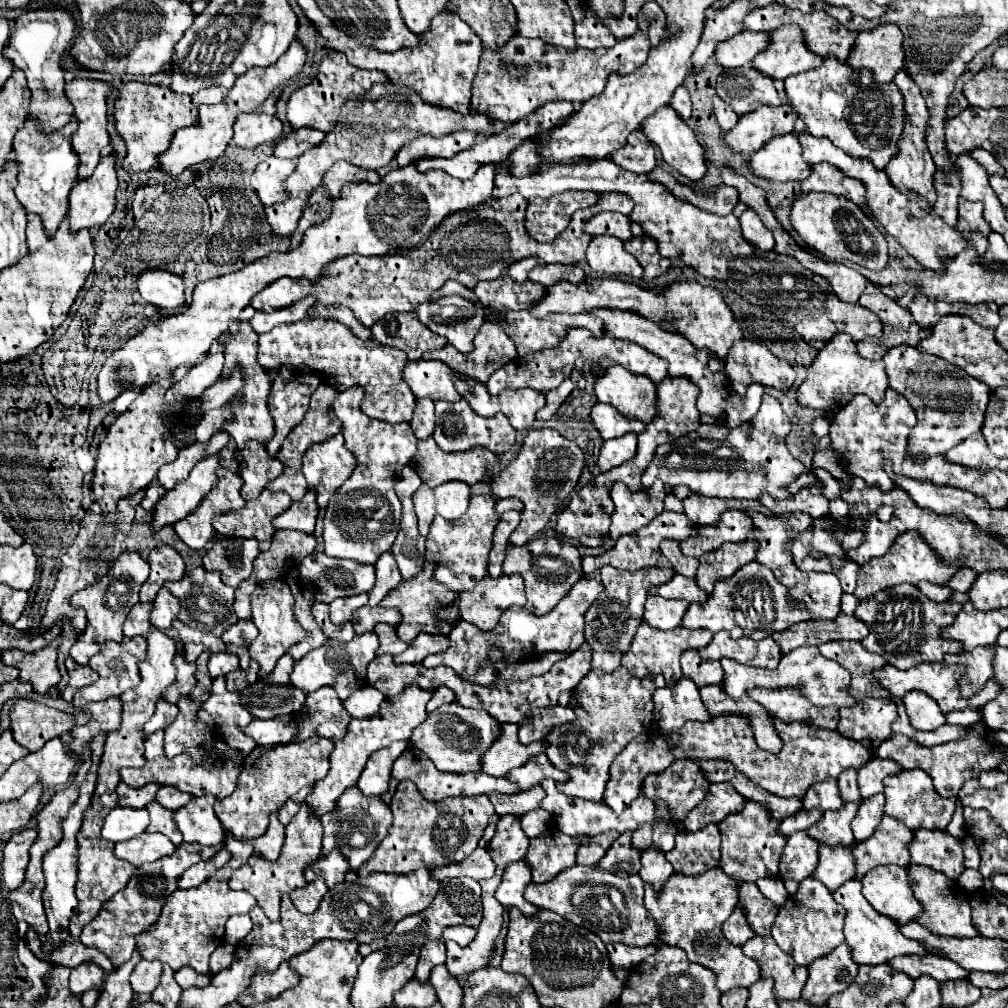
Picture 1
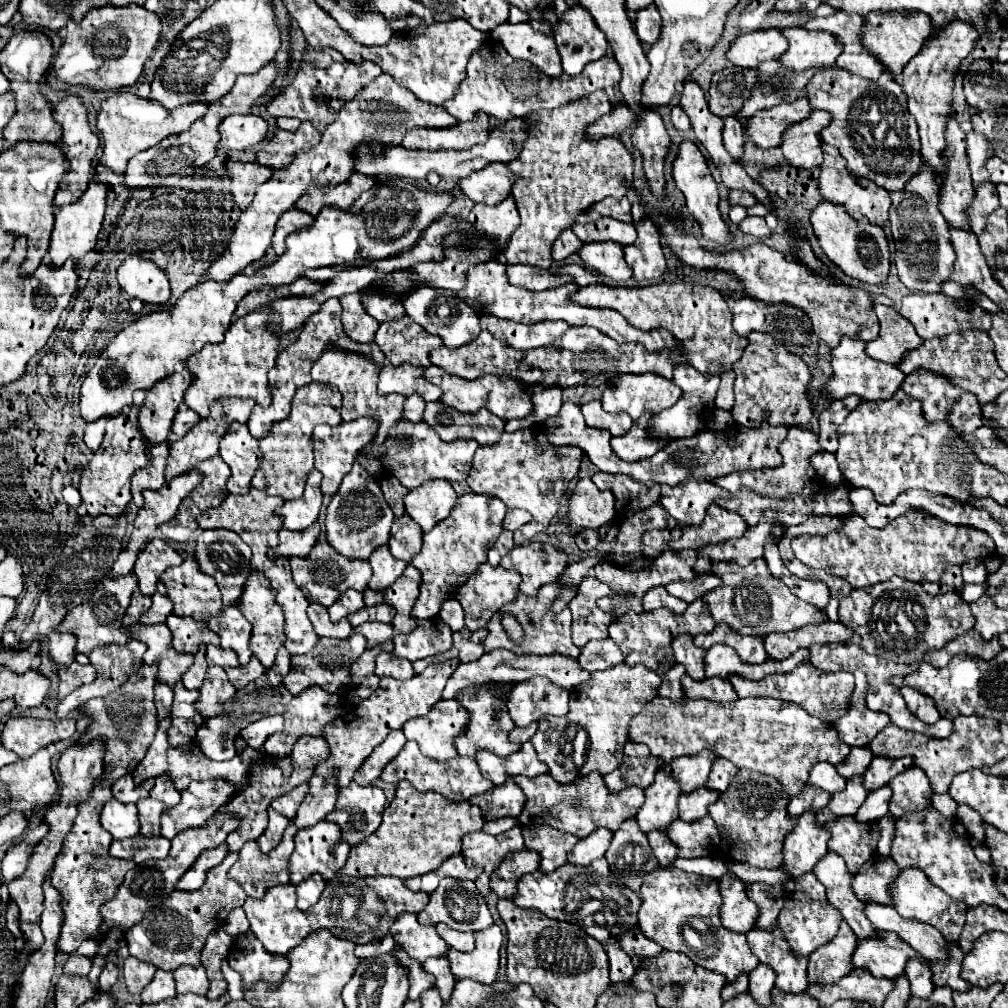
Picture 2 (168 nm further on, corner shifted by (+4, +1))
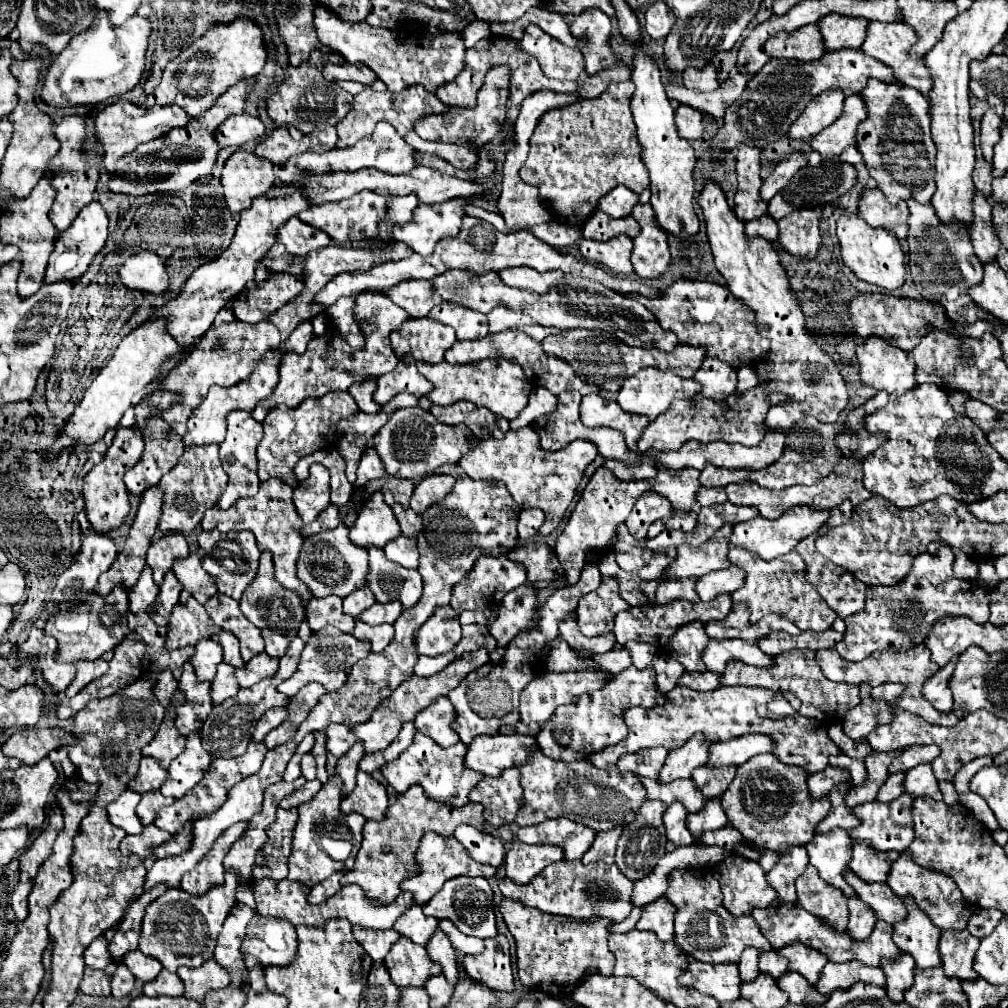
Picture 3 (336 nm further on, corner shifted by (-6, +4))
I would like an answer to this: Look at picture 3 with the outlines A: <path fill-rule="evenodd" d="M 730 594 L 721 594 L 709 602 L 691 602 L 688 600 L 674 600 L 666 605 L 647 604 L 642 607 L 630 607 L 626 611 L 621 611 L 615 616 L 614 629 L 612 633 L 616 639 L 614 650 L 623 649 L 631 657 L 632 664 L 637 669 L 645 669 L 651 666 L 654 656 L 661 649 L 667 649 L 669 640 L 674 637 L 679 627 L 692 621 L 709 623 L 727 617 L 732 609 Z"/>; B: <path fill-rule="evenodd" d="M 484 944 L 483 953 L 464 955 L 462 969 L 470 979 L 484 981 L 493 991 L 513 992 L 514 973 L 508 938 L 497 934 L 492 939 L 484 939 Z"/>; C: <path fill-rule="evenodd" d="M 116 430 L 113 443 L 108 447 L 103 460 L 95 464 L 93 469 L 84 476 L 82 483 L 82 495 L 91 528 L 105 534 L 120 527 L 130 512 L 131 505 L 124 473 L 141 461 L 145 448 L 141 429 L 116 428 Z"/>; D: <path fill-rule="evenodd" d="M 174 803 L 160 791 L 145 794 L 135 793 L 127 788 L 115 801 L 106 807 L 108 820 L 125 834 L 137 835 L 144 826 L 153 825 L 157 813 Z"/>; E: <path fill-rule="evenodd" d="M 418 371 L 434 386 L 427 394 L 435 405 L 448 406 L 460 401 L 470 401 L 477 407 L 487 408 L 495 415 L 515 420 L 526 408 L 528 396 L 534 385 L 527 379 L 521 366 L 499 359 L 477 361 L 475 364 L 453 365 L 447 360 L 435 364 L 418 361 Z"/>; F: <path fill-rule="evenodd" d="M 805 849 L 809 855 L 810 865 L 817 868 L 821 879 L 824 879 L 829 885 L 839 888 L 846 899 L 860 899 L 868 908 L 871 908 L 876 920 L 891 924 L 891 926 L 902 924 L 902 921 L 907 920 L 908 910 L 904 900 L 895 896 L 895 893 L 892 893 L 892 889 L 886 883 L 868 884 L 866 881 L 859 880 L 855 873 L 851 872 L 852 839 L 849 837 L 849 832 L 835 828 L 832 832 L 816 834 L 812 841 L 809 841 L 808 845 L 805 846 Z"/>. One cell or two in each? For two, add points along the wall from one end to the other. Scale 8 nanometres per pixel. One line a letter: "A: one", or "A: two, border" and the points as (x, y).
A: two, border (616, 642), (623, 644), (627, 640), (638, 640), (650, 643), (657, 652)
B: one
C: one
D: two, border (142, 794), (135, 811), (143, 826)
E: one
F: two, border (850, 870), (845, 875), (845, 879), (858, 897)

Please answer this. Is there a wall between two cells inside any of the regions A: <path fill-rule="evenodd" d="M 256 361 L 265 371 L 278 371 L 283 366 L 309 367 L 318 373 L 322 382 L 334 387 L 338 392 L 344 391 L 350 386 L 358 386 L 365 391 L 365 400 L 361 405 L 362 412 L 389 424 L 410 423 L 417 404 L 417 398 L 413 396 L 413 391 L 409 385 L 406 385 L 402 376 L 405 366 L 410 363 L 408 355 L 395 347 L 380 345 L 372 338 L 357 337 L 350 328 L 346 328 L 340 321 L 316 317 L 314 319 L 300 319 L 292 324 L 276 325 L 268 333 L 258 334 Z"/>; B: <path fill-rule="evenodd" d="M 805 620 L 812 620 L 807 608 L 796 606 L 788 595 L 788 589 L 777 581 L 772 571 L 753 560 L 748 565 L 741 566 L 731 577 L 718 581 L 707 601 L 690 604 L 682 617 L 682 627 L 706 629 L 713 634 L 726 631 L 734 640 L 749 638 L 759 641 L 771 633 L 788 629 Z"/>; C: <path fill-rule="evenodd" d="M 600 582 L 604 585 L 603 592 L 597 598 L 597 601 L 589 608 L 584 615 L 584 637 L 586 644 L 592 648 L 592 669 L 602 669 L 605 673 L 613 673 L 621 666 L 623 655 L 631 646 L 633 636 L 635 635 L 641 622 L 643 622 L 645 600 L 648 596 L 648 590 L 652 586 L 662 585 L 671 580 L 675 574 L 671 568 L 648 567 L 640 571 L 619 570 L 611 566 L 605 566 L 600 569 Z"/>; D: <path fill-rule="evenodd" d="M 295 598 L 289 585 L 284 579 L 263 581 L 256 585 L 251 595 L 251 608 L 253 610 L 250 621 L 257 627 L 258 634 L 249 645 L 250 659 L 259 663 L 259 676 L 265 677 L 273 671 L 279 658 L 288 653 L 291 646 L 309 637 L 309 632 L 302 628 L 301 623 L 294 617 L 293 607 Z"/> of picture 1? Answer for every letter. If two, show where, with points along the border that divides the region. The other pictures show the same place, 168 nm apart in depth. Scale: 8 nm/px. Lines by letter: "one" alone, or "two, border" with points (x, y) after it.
A: one
B: one
C: one
D: one

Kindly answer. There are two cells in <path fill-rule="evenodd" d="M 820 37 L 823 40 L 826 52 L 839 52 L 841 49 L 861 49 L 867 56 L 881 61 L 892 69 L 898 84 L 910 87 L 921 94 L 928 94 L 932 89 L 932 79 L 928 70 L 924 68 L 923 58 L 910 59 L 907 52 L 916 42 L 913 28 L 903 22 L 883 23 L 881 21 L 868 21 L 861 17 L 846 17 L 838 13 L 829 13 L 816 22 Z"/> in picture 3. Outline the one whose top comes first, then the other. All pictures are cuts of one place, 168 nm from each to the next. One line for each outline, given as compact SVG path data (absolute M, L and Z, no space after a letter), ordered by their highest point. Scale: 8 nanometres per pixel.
M829 13L816 22L826 52L839 52L841 49L859 49L863 46L868 20L861 17L846 17Z
M868 21L866 36L864 37L861 51L867 56L871 56L876 61L881 61L888 68L892 69L898 84L910 87L921 94L928 94L932 89L932 79L928 70L924 68L923 58L920 60L910 59L907 52L916 42L913 28L903 22L883 23L881 21Z

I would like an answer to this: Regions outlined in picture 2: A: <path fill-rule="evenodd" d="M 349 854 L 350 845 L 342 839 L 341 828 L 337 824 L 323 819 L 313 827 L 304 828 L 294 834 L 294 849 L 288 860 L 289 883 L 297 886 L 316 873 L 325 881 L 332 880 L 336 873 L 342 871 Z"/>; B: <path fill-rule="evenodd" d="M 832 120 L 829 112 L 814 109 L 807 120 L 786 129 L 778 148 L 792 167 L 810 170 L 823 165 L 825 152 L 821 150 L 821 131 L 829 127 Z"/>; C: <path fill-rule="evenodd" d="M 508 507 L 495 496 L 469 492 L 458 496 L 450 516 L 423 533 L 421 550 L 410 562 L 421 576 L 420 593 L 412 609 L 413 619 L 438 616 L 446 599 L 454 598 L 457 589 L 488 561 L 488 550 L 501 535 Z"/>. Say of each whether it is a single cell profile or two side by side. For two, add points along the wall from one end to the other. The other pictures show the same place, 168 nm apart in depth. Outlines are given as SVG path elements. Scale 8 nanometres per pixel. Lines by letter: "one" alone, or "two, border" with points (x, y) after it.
A: one
B: one
C: one

